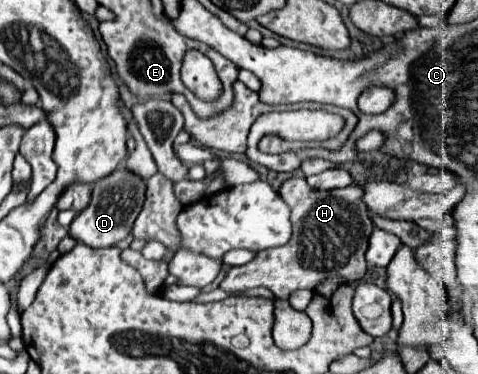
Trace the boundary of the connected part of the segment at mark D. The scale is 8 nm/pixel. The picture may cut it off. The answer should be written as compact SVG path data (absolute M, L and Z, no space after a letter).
M121 166L117 172L113 172L111 176L103 178L103 180L99 180L93 186L91 202L71 222L69 236L73 240L85 244L85 246L91 246L91 248L117 246L125 236L129 236L129 232L133 228L133 220L141 212L143 200L145 200L145 182L141 178L137 178L135 174L127 172L125 166Z

